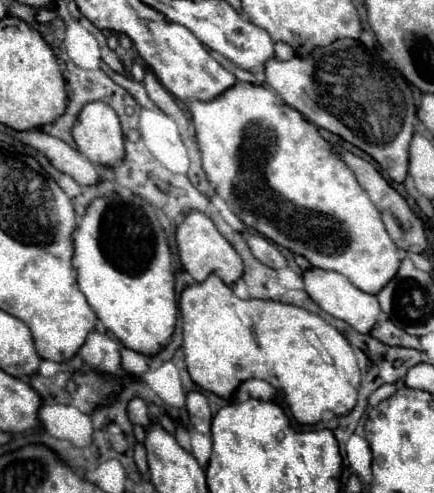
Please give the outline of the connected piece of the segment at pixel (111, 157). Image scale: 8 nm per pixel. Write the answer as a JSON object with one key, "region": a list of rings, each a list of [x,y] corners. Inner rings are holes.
{"region":[[[91,102],[81,110],[73,138],[79,152],[101,168],[111,168],[125,156],[119,118],[105,102]]]}

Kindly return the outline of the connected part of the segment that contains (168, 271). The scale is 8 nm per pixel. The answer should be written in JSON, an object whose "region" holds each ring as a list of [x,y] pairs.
{"region":[[[93,200],[73,234],[77,284],[89,306],[125,348],[145,356],[159,354],[177,322],[175,278],[167,236],[151,204]]]}

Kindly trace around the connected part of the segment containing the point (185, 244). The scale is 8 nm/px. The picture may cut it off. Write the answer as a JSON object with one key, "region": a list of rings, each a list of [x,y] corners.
{"region":[[[189,212],[185,220],[177,226],[176,244],[185,272],[189,272],[197,282],[203,282],[209,274],[219,276],[227,286],[233,286],[243,276],[243,262],[233,246],[217,232],[215,224],[201,212]]]}

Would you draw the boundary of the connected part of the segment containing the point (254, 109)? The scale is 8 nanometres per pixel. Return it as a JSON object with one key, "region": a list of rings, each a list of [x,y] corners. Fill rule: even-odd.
{"region":[[[237,82],[229,92],[217,96],[217,100],[191,100],[187,108],[195,124],[203,170],[215,192],[245,226],[255,228],[265,238],[295,254],[303,254],[317,268],[347,276],[357,288],[369,294],[377,294],[397,274],[401,261],[410,257],[393,244],[375,204],[339,156],[329,150],[331,144],[319,136],[317,126],[281,102],[269,88]]]}

